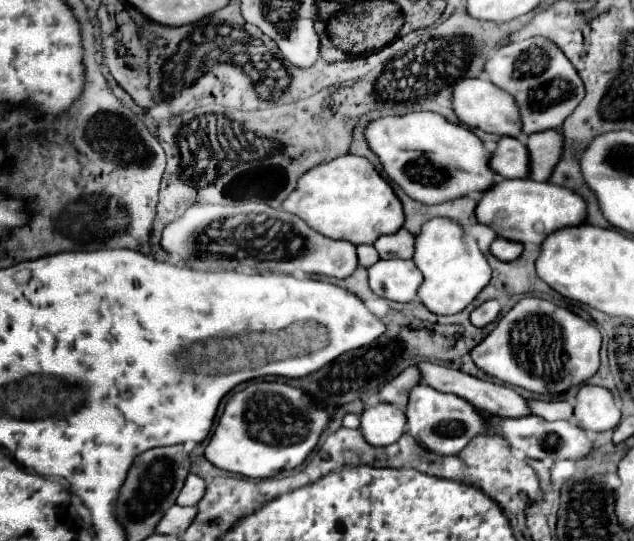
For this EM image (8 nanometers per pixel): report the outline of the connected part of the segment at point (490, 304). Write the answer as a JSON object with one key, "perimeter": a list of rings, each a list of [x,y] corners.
{"perimeter":[[[487,300],[487,302],[483,302],[479,308],[475,308],[475,310],[471,312],[471,322],[473,322],[473,326],[477,326],[477,328],[487,326],[489,322],[493,322],[493,320],[499,316],[499,310],[501,310],[501,306],[499,306],[497,300]]]}

